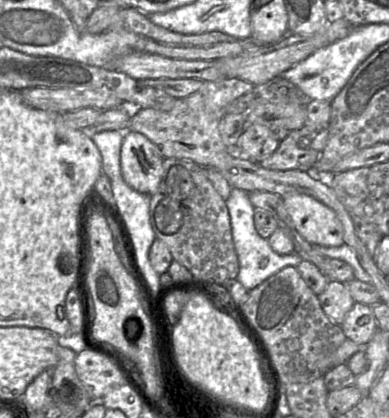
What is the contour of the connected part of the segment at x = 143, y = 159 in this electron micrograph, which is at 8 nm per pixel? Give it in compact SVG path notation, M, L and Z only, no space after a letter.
M127 131L121 146L121 171L126 183L134 190L154 195L164 174L164 157L159 148L145 135Z

